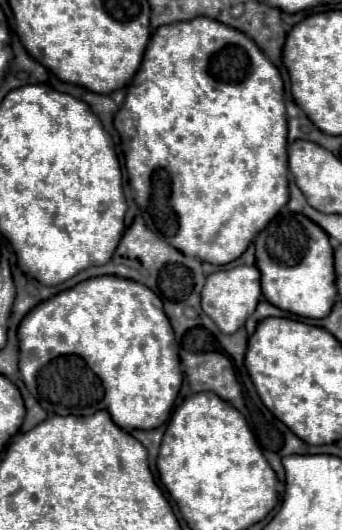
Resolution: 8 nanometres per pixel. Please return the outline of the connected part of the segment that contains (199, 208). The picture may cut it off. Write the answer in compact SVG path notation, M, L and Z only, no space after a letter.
M199 16L189 22L175 22L169 26L157 28L153 34L143 64L139 72L135 74L133 82L127 88L127 98L119 112L115 114L115 128L119 130L123 154L125 154L125 166L129 174L129 182L135 190L135 202L139 204L145 224L151 232L155 232L161 240L169 242L173 248L187 256L195 256L199 260L211 262L211 264L229 264L235 258L239 258L257 232L275 218L275 214L287 204L289 190L287 190L287 114L285 114L285 102L283 102L283 80L279 76L279 70L271 64L271 60L257 48L257 44L245 36L243 32L225 26L217 20Z

